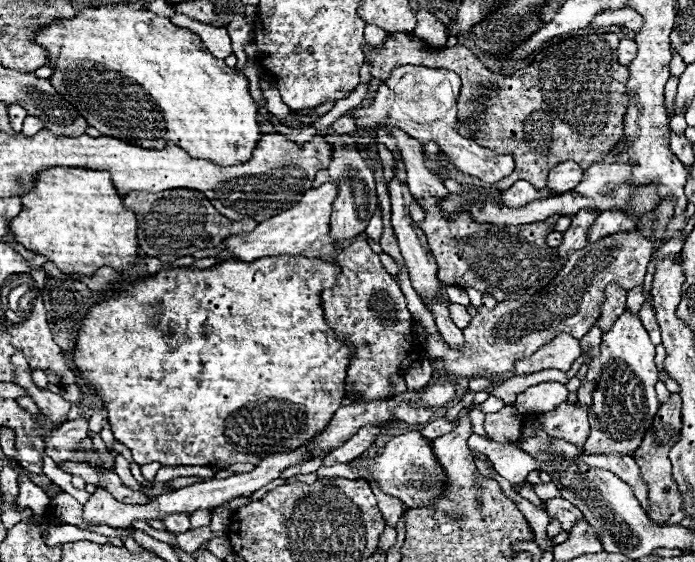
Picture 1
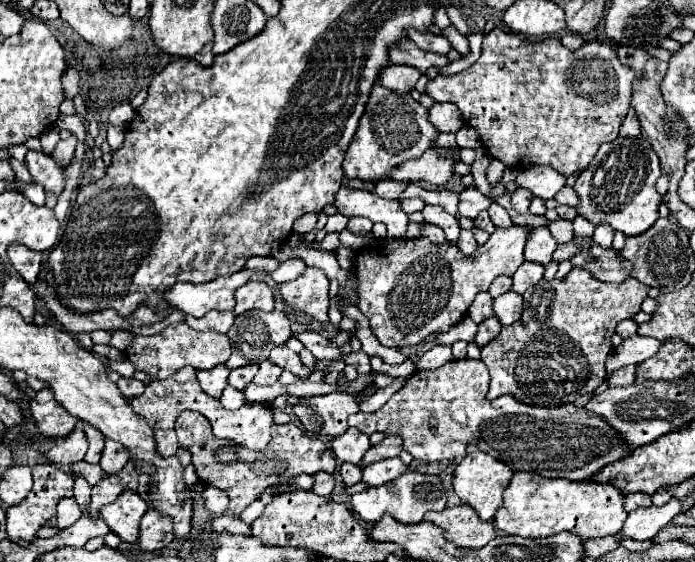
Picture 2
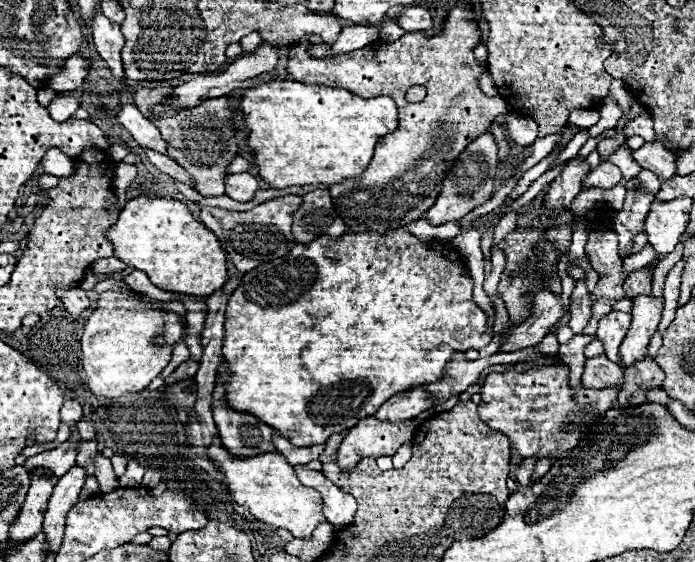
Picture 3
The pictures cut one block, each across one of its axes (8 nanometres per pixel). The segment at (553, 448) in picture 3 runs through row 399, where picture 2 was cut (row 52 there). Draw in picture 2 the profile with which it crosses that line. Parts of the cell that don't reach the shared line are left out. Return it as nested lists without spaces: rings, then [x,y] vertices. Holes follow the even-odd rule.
[[[494,28],[492,32],[488,32],[488,34],[484,36],[484,42],[482,42],[482,56],[478,58],[478,62],[474,62],[474,64],[472,64],[470,68],[466,68],[464,72],[458,72],[458,74],[452,74],[452,76],[436,76],[434,80],[428,82],[426,94],[428,94],[430,98],[434,98],[436,102],[454,102],[454,104],[460,108],[464,120],[466,120],[472,128],[478,130],[480,140],[482,140],[482,144],[486,146],[488,154],[490,154],[492,158],[504,162],[506,166],[510,166],[510,168],[522,166],[522,168],[524,168],[524,166],[530,166],[530,164],[548,164],[548,166],[552,166],[554,170],[558,170],[558,172],[570,176],[570,174],[574,174],[574,172],[582,172],[582,170],[590,164],[590,160],[594,158],[594,154],[596,154],[596,150],[598,150],[598,146],[600,146],[602,142],[612,142],[612,140],[618,138],[618,128],[620,128],[620,124],[622,124],[622,120],[624,120],[624,116],[626,116],[626,112],[628,112],[628,108],[630,108],[632,80],[634,80],[634,70],[632,70],[632,68],[626,68],[626,66],[618,60],[614,48],[612,48],[608,42],[586,42],[582,48],[570,52],[568,48],[564,48],[564,46],[560,44],[558,38],[544,38],[544,40],[540,40],[540,42],[534,42],[534,40],[526,40],[526,38],[518,36],[518,34],[510,34],[510,32],[504,32],[504,30],[500,30],[500,28]]]

